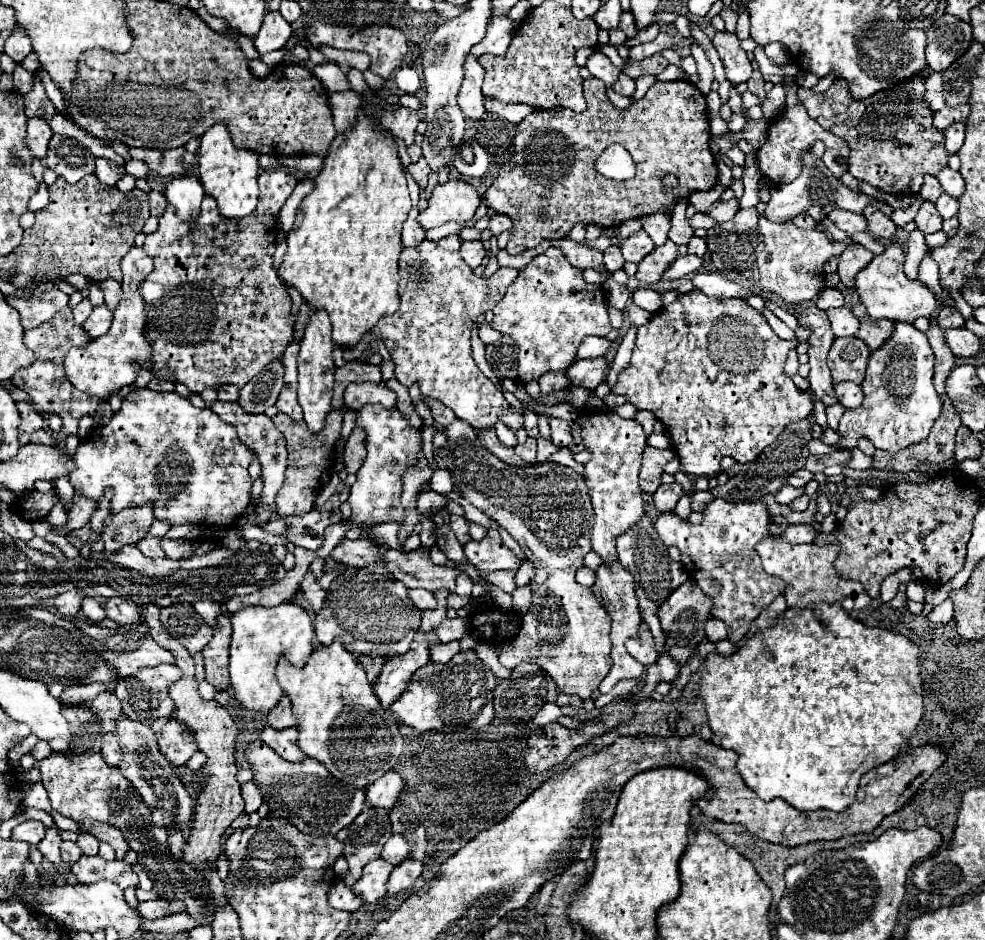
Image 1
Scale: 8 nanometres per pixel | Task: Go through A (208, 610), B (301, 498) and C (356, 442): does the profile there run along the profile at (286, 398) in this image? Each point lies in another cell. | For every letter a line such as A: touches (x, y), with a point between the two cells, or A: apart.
A: apart
B: touches (291, 417)
C: apart

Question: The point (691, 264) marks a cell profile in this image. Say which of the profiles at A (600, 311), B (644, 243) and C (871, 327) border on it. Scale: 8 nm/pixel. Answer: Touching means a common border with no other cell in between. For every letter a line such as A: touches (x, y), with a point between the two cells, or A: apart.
A: apart
B: apart
C: apart

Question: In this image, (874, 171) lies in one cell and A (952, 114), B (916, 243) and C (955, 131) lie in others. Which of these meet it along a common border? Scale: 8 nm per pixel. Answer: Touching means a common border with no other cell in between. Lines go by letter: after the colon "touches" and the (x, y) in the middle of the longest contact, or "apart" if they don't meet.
A: touches (935, 127)
B: apart
C: touches (944, 145)

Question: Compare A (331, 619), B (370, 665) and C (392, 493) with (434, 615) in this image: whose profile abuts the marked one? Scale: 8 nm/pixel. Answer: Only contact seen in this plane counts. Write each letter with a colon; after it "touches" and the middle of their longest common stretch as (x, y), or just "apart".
A: touches (421, 620)
B: apart
C: apart

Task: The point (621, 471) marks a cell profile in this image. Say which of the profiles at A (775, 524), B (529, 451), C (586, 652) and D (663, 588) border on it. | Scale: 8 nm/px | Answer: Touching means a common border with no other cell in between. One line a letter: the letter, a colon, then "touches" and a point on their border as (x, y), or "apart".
A: apart
B: apart
C: touches (591, 508)
D: touches (623, 533)

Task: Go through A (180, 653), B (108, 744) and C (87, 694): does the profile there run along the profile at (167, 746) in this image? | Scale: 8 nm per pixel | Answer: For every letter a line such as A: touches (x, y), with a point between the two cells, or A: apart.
A: touches (187, 732)
B: apart
C: apart

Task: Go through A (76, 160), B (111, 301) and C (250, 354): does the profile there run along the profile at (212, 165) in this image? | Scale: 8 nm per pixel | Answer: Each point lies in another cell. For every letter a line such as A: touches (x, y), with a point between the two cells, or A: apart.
A: apart
B: apart
C: touches (245, 215)

